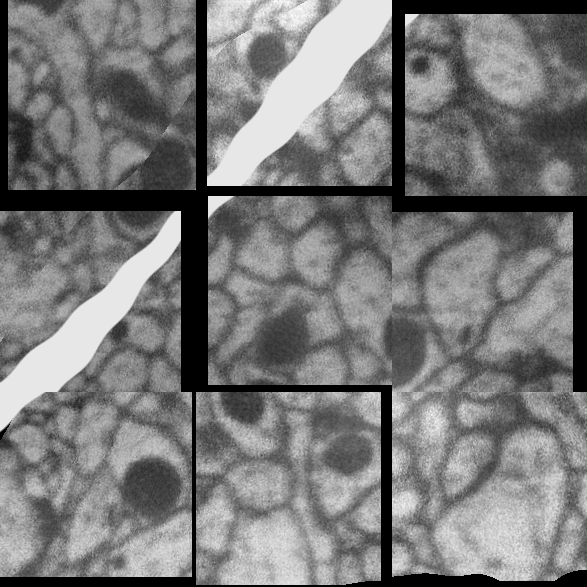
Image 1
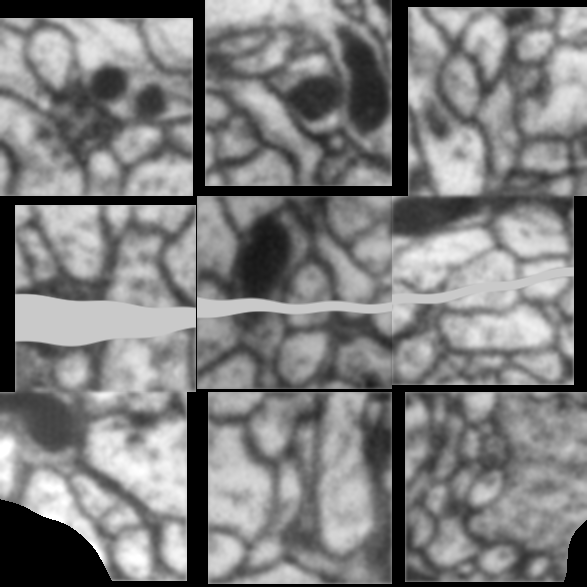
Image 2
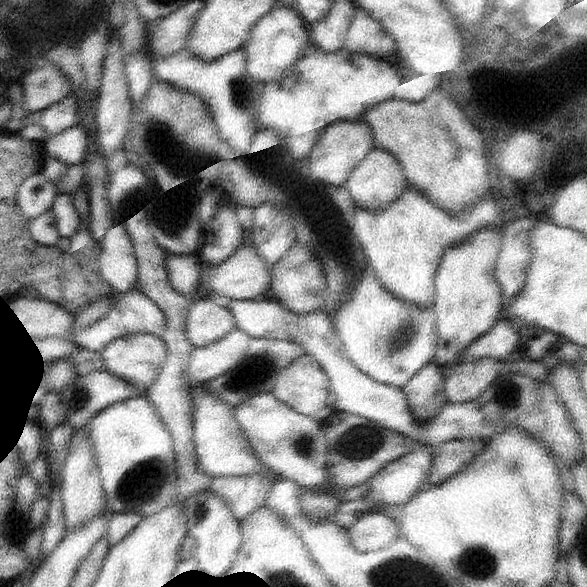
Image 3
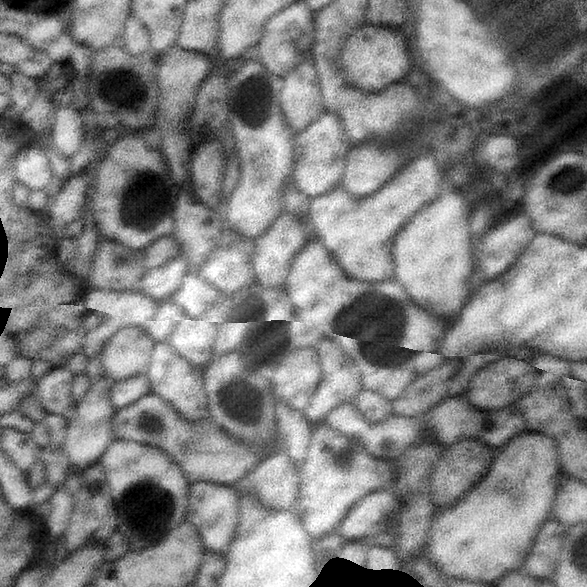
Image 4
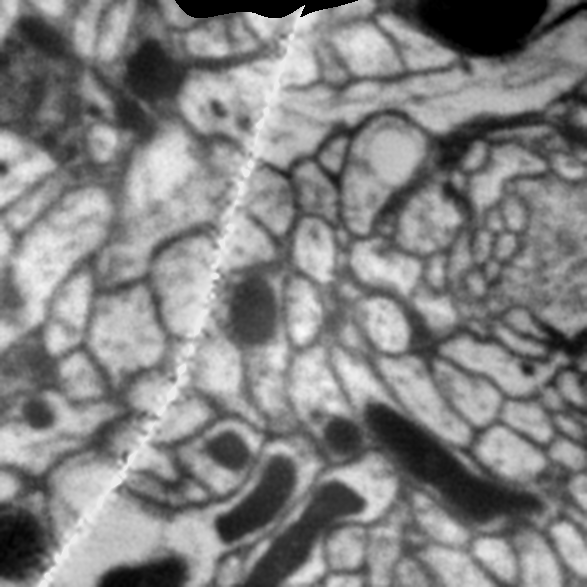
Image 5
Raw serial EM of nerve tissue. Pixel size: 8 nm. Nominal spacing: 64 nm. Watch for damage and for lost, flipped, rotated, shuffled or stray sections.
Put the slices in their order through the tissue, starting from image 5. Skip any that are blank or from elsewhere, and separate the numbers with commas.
5, 2, 3, 1, 4

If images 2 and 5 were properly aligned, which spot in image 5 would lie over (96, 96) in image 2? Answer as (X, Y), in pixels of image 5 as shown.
(29, 399)

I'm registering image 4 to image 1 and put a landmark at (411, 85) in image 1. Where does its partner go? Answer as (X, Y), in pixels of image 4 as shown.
(358, 67)

